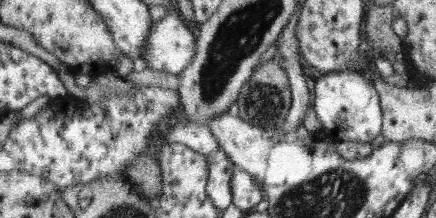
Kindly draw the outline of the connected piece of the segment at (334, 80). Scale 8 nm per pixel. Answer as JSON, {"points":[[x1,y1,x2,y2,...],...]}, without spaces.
{"points":[[339,70,325,73,311,85,313,91,313,103,317,118,321,121,322,135,331,137,335,142,343,140,355,140,355,142,369,142,381,134,382,110,378,92,367,78,355,70]]}

